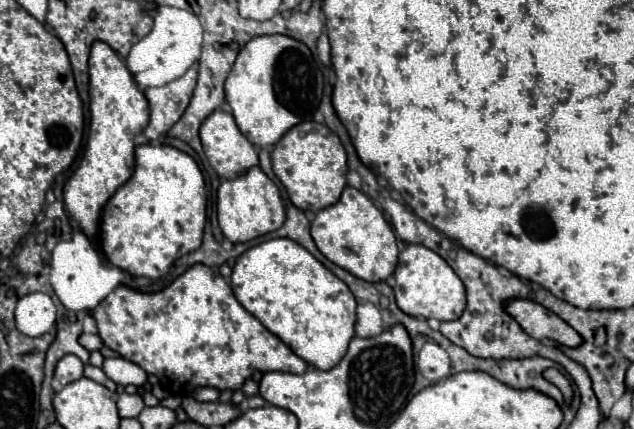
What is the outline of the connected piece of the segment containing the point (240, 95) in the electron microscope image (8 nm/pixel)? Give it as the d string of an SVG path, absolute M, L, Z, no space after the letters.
M282 34L252 38L238 52L238 58L226 80L226 102L232 108L232 116L236 118L240 132L258 148L276 144L292 126L310 120L312 114L318 110L320 98L322 98L322 72L312 52L308 50L306 44Z

